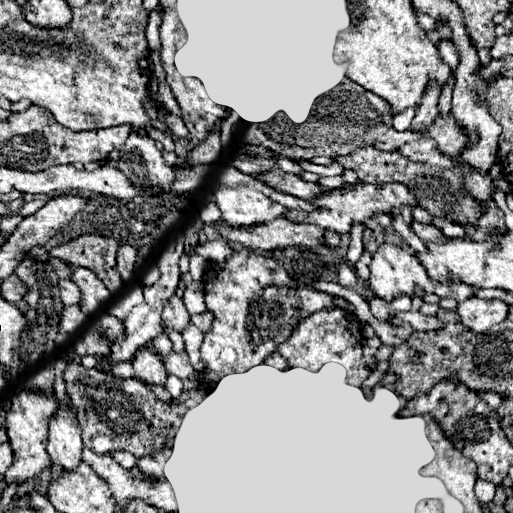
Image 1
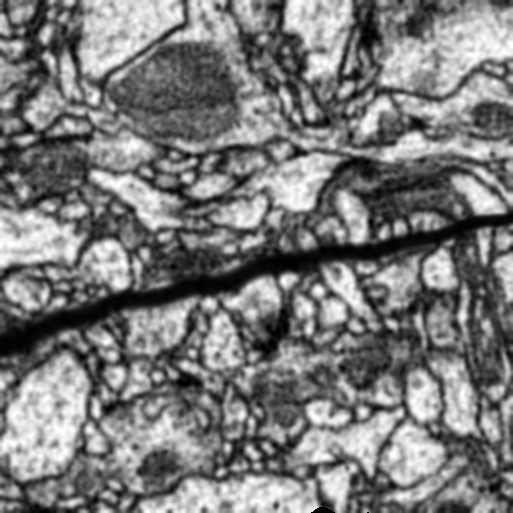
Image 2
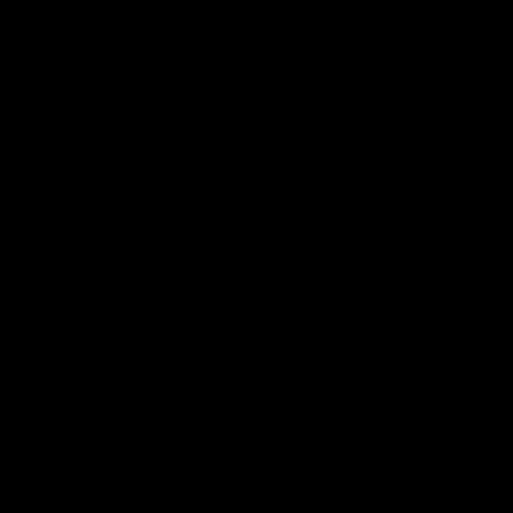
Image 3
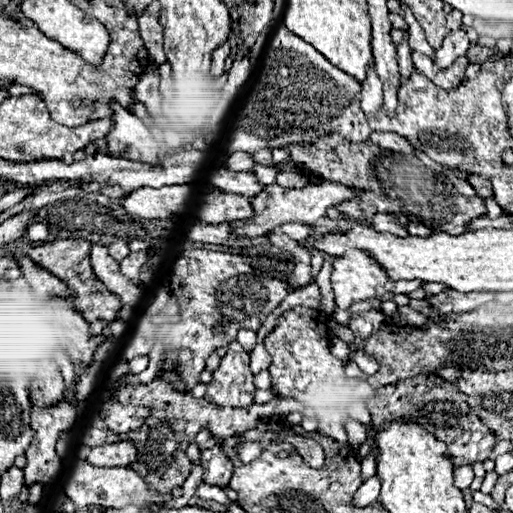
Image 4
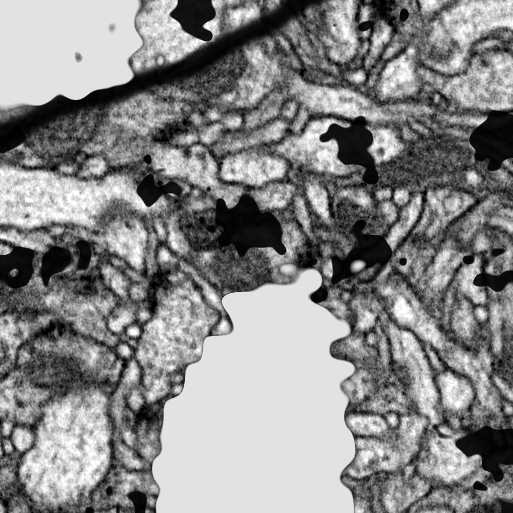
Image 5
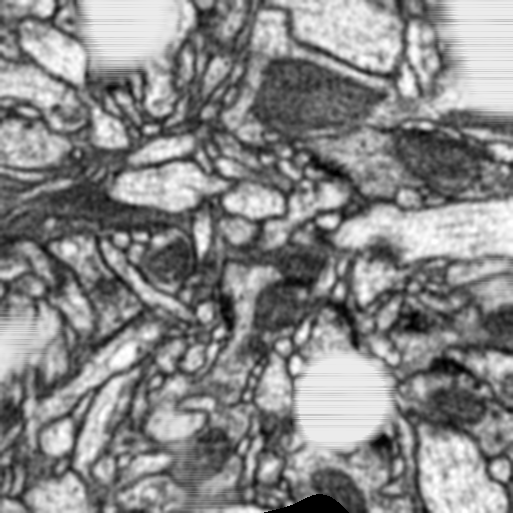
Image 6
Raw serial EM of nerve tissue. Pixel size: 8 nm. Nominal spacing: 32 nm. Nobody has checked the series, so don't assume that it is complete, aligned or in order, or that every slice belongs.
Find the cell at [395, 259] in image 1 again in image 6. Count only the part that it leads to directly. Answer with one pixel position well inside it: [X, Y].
[370, 280]

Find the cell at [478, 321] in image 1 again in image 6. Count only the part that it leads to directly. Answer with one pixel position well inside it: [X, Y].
[458, 275]

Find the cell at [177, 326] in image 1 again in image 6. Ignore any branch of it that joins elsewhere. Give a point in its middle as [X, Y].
[205, 312]

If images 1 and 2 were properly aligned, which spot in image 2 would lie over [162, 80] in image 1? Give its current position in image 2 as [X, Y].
[353, 46]

